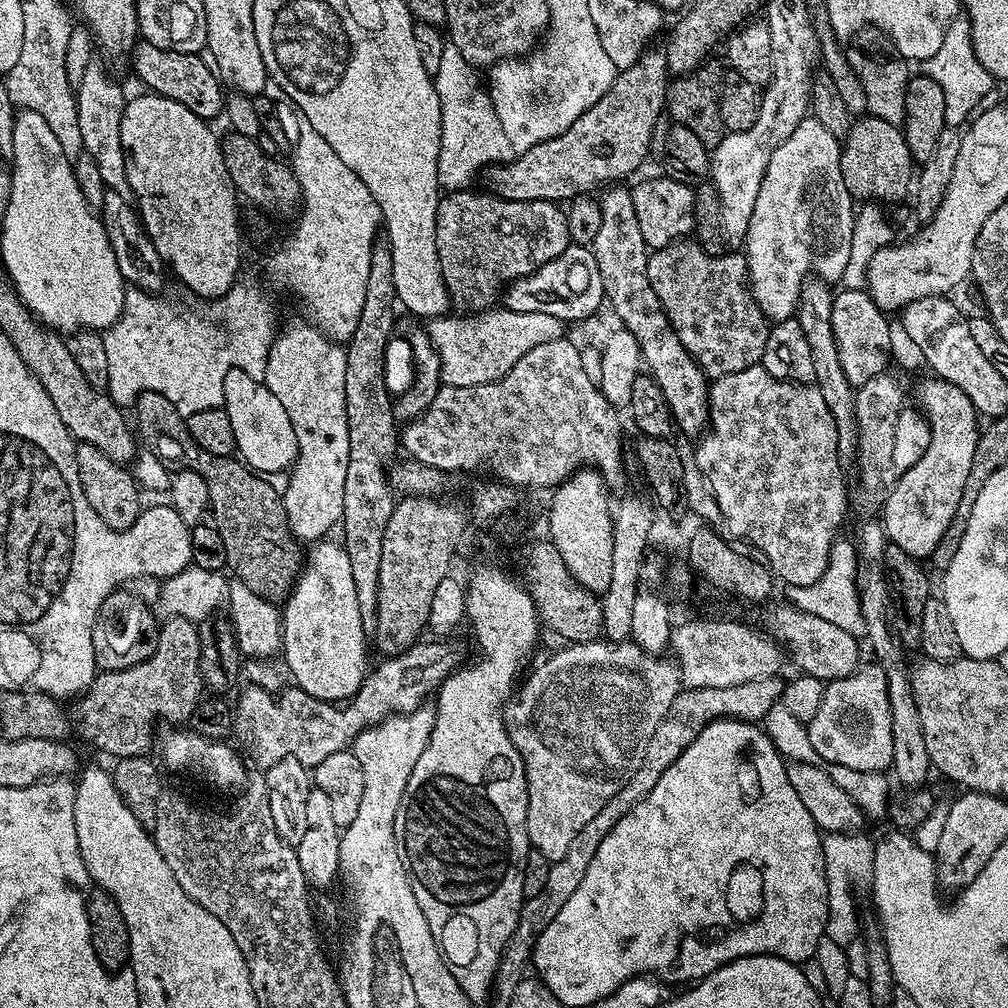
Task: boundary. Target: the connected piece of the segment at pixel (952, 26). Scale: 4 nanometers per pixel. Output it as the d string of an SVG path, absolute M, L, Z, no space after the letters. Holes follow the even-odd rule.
M958 15L948 23L946 38L942 38L942 46L934 50L934 54L929 60L923 61L923 75L929 76L937 82L945 95L947 127L961 127L965 125L969 118L975 113L974 108L987 96L994 85L994 78L978 62L974 54L972 45L972 23L963 15ZM974 110L974 111L973 111Z

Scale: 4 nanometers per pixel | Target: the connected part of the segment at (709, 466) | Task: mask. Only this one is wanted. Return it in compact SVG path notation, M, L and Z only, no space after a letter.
M763 363L731 372L725 376L717 376L711 381L708 389L708 428L710 430L705 431L695 445L695 456L698 470L704 476L720 507L723 523L728 523L728 528L734 535L745 536L761 552L759 555L766 561L768 568L779 579L781 576L787 583L786 585L796 588L810 586L816 582L826 570L832 544L838 539L836 531L840 528L844 510L848 506L848 494L844 490L844 472L840 469L842 457L838 450L838 430L834 422L834 414L830 414L830 406L826 406L826 398L822 398L822 390L817 388L815 383L791 384L789 380L774 378L764 369Z

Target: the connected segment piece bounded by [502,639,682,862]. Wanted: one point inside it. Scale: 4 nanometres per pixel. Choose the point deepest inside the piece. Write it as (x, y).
(582, 720)

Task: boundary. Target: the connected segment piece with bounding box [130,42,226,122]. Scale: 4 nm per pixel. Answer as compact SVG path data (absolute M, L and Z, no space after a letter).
M140 42L131 49L132 68L149 93L182 102L186 110L194 110L198 118L212 122L225 111L226 90L215 67L203 55L195 52L175 52Z

